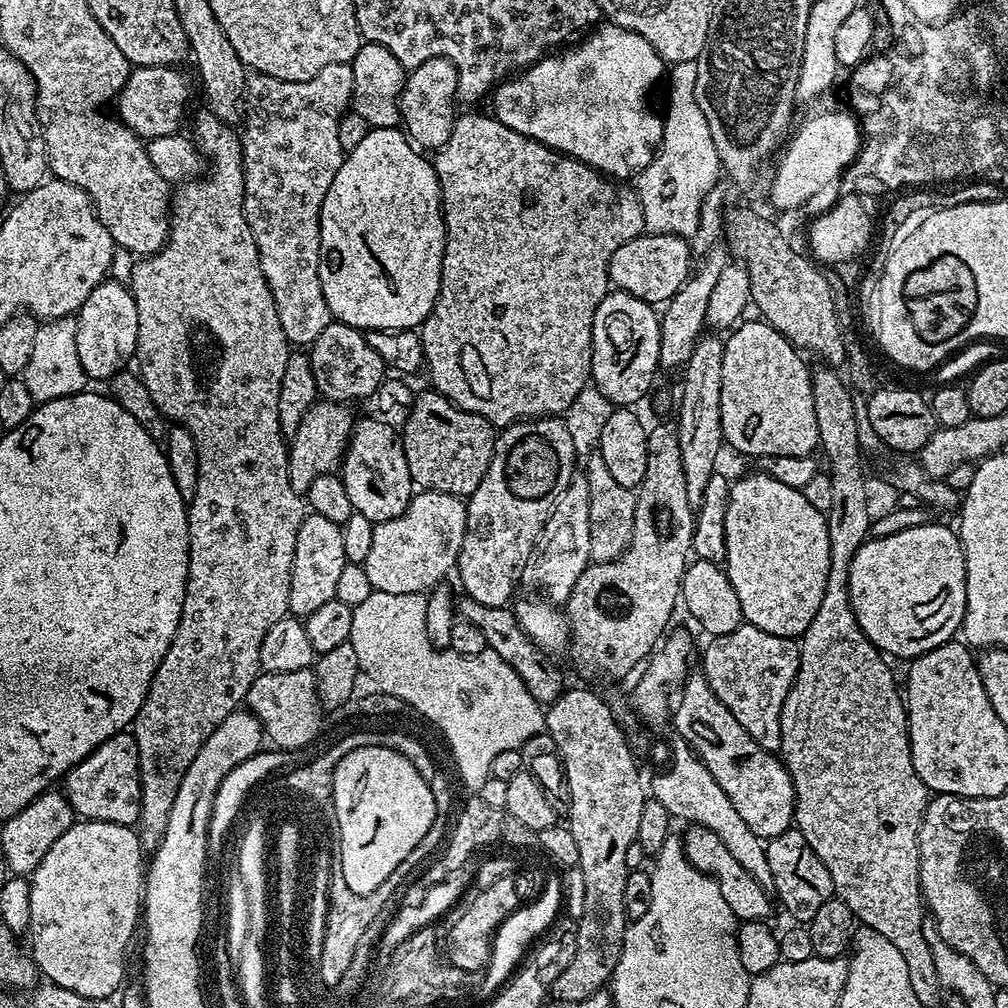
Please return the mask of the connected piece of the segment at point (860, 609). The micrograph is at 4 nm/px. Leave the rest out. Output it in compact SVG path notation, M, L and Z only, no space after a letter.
M929 522L922 526L914 526L910 530L902 530L898 534L869 538L860 547L858 554L854 554L854 562L850 562L850 586L848 589L850 590L850 606L854 610L854 618L858 618L858 626L862 626L866 638L870 638L870 642L875 648L879 648L881 652L889 657L908 656L907 658L915 658L921 656L924 652L934 650L946 643L947 640L953 639L961 631L964 623L964 611L966 611L966 562L964 561L964 548L960 544L959 535L953 529L951 532L944 524Z

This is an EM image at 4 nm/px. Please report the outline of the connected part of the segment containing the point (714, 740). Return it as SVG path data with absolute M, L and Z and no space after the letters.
M703 674L689 675L679 696L670 716L670 720L676 723L675 735L686 741L706 770L714 774L714 782L726 790L726 798L734 802L734 810L738 810L746 826L750 826L750 830L762 838L787 832L794 820L796 791L790 774L784 769L783 759L758 746L758 742L754 742L754 738L742 730L738 718L734 718L734 714L722 706Z

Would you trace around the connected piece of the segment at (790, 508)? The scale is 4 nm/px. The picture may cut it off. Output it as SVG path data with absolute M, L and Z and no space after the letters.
M753 472L753 476L733 479L728 490L724 564L730 586L734 586L734 594L738 594L738 602L742 602L747 623L766 630L766 634L799 638L804 635L806 626L810 626L826 590L826 578L830 574L828 522L825 513L806 502L801 489L786 486L765 472Z

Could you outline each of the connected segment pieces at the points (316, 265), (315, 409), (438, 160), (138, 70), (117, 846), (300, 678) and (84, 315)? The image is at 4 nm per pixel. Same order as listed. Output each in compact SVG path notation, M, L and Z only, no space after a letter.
M335 64L326 66L326 70L318 70L314 78L306 82L286 82L278 78L270 78L266 74L257 72L249 75L246 80L246 115L242 124L242 143L244 146L244 213L246 222L254 234L254 242L258 246L258 258L262 266L262 274L270 286L270 294L274 298L274 306L278 310L278 322L282 322L282 330L286 334L289 345L310 346L326 330L326 326L333 323L330 306L326 306L326 298L322 294L320 281L320 211L322 202L326 198L326 190L330 190L330 182L334 182L334 174L338 174L338 166L342 166L346 155L342 142L338 142L338 122L349 111L352 102L352 87L354 74L351 64Z
M317 402L306 414L306 418L302 418L302 426L290 438L288 444L290 486L294 486L296 492L307 493L314 478L333 471L338 462L343 461L354 427L352 412L348 408L351 407L344 402Z
M468 110L465 116L464 113L457 115L450 138L434 156L446 229L444 257L440 267L440 293L436 305L418 331L424 347L424 368L432 379L431 387L441 392L445 400L451 400L456 407L484 416L494 426L507 426L525 418L564 414L579 391L590 384L594 310L598 310L602 298L610 291L610 258L618 246L630 242L645 231L644 215L639 195L627 183L617 182L590 165L557 152L555 148L547 148L531 136L518 134L518 130L510 130L510 126L496 119L495 115L479 116L472 111L476 110Z
M136 66L128 73L128 80L124 83L114 108L120 121L145 141L181 131L180 123L188 108L188 80L180 70L176 66Z
M81 819L73 824L42 858L30 877L30 955L45 981L74 990L86 998L112 998L125 983L124 955L142 916L146 853L135 827L101 820Z
M312 668L290 670L290 674L261 671L246 697L247 711L253 712L264 727L265 737L280 750L303 750L320 732L320 695L316 693L316 673Z
M106 278L94 286L94 290L90 290L90 298L82 302L74 316L78 362L82 362L82 370L89 381L111 381L116 372L126 368L127 360L131 361L136 354L138 306L132 297L131 287L112 279Z

